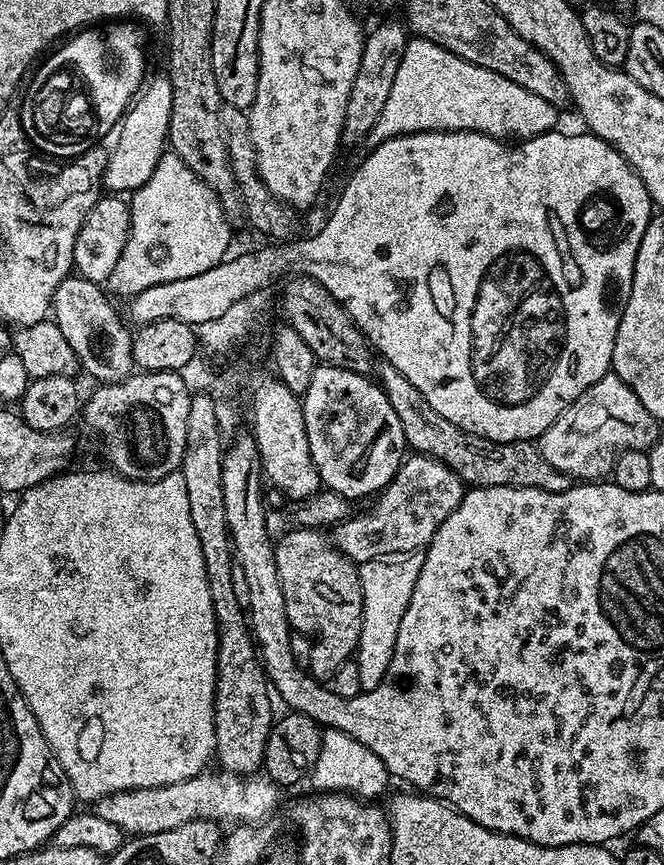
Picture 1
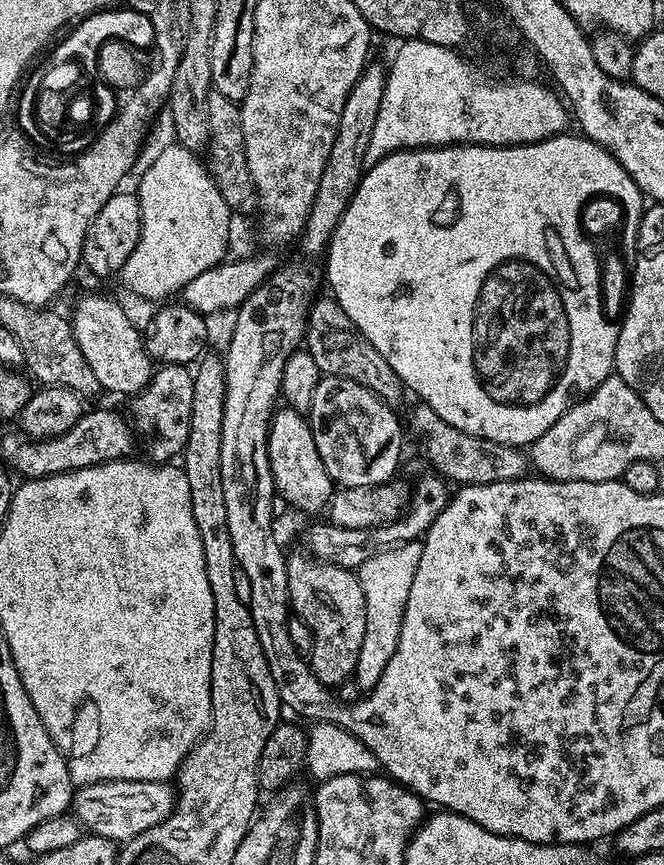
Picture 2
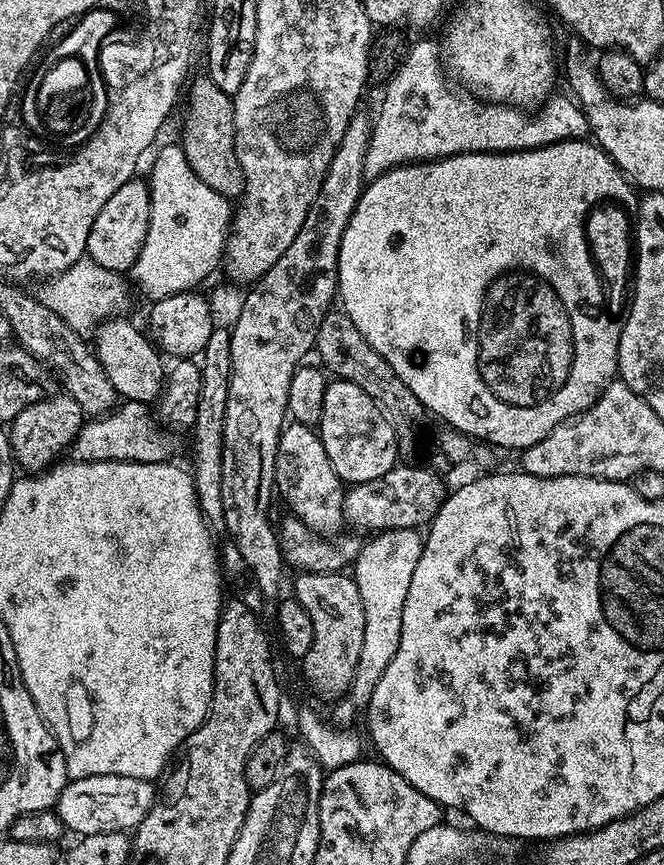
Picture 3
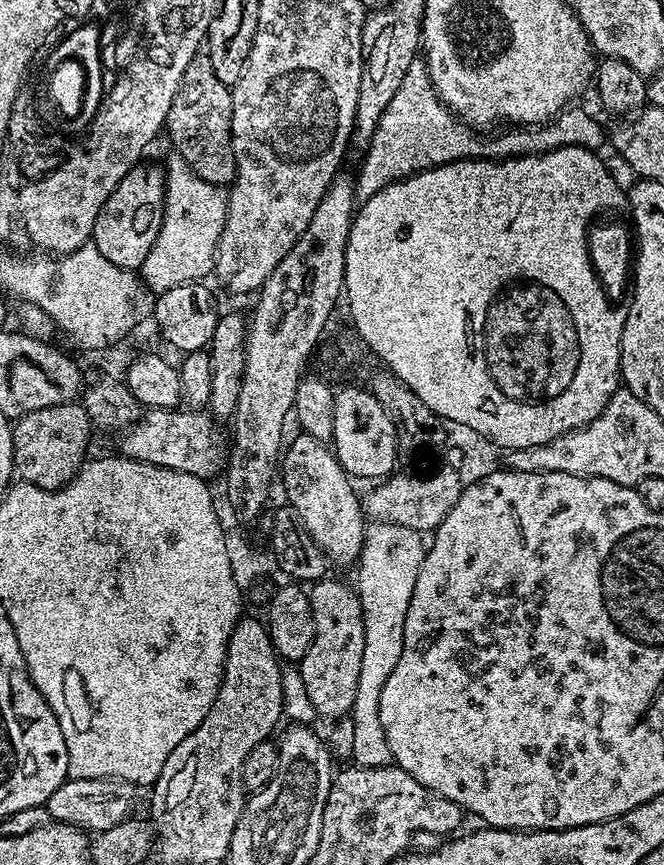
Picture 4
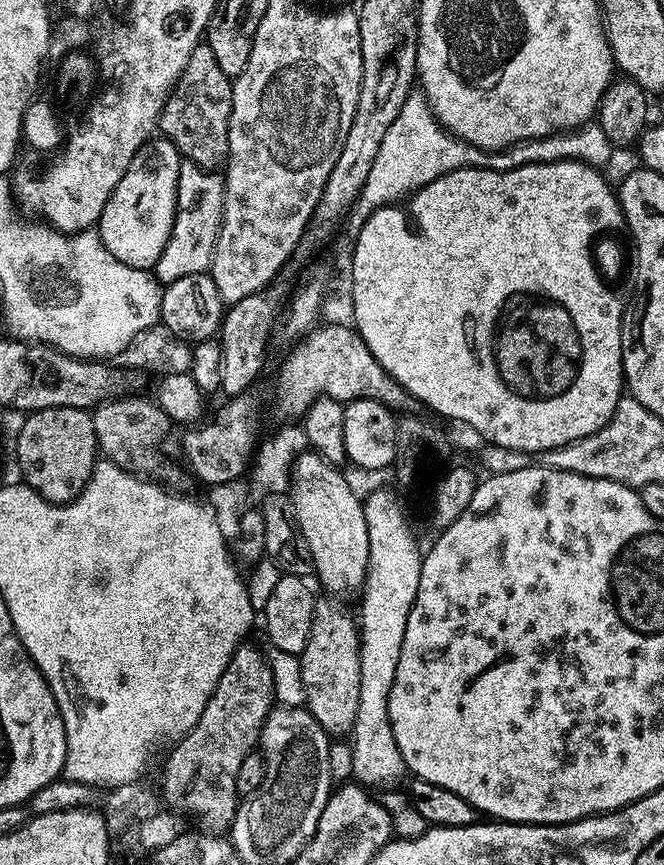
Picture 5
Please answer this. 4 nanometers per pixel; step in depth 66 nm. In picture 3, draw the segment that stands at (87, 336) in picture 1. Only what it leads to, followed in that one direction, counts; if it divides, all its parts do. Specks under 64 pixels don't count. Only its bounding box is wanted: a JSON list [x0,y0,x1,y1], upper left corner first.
[94,318,166,404]

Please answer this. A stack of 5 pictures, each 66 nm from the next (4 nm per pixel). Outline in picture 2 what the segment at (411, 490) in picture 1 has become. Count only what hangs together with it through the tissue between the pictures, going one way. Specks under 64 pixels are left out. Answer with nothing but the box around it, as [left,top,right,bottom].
[303,474,450,570]

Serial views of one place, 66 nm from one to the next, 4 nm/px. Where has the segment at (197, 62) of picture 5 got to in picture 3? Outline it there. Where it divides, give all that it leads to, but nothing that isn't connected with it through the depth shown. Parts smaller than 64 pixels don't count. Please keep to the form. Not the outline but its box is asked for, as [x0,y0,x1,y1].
[178,74,244,202]

